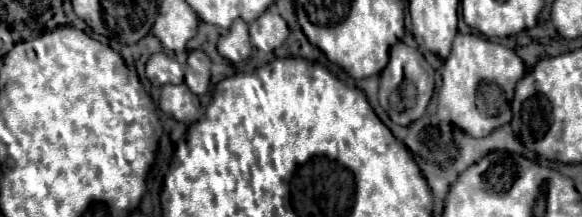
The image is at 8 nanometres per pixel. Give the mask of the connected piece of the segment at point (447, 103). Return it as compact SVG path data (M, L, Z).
M457 34L452 45L451 56L445 60L443 72L441 72L443 84L437 92L437 116L445 122L455 124L469 136L475 136L475 138L487 136L491 130L509 122L509 112L503 112L493 118L479 116L475 106L475 94L479 84L481 82L497 84L503 88L507 100L511 100L515 92L515 84L523 78L523 74L525 74L525 64L513 50L497 42L489 42L477 34Z

